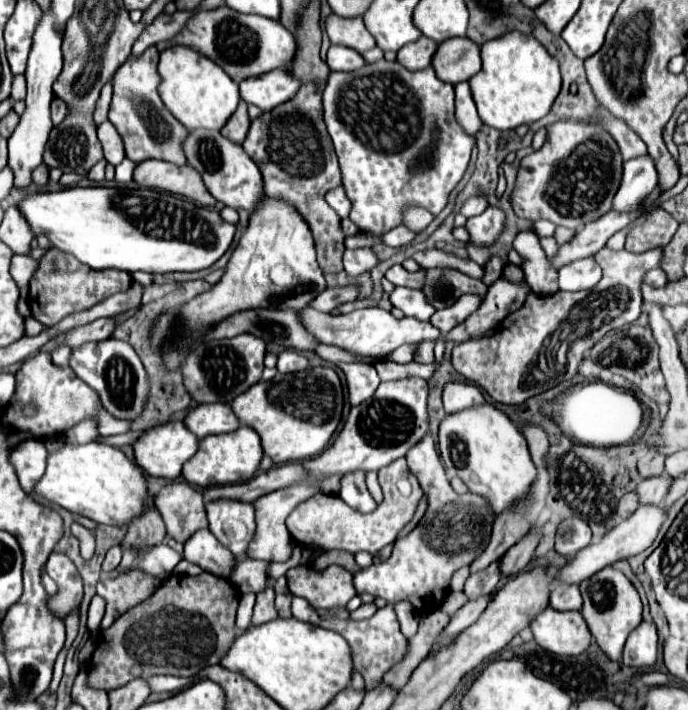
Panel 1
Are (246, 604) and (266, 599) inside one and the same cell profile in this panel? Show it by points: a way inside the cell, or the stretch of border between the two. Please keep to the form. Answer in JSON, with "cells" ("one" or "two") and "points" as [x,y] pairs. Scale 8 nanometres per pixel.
{"cells":"two","points":[[251,626],[251,620],[253,618],[253,610],[255,608],[255,604],[257,601],[257,595]]}

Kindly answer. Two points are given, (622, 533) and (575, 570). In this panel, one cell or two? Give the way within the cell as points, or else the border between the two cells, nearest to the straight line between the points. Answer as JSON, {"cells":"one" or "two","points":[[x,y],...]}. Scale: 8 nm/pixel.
{"cells":"one","points":[[598,552]]}

